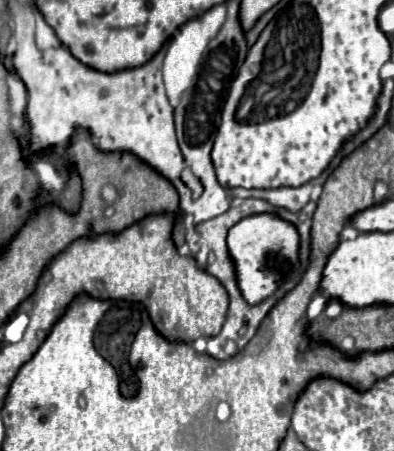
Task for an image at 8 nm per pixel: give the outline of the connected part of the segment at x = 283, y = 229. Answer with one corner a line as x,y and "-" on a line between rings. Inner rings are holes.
274,212
252,214
250,218
242,218
238,226
230,228
230,234
226,236
226,246
230,250
230,258
234,258
234,270
238,270
238,290
242,290
242,298
246,298
248,306
256,306
258,302
264,302
276,292
280,282
288,276
292,266
298,262
298,242
300,242
298,228
-
268,256
270,256
270,262
268,262
-
270,264
280,270
278,282
276,282
278,270
272,268

